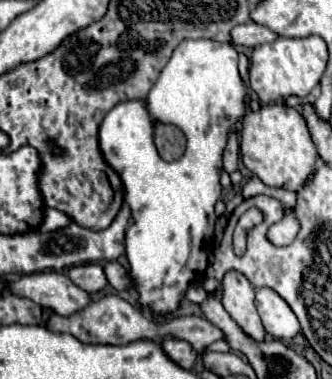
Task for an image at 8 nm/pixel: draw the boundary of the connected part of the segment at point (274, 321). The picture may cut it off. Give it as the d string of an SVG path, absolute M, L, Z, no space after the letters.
M269 287L257 289L255 303L257 303L257 311L263 321L265 331L273 335L275 339L287 341L287 339L293 339L301 331L295 313L285 303L285 299L279 297L273 289Z

